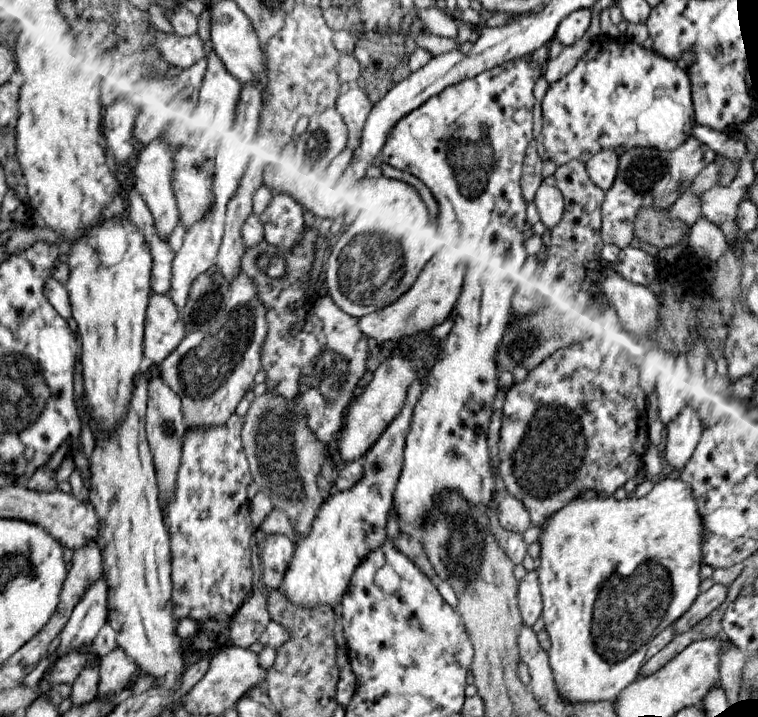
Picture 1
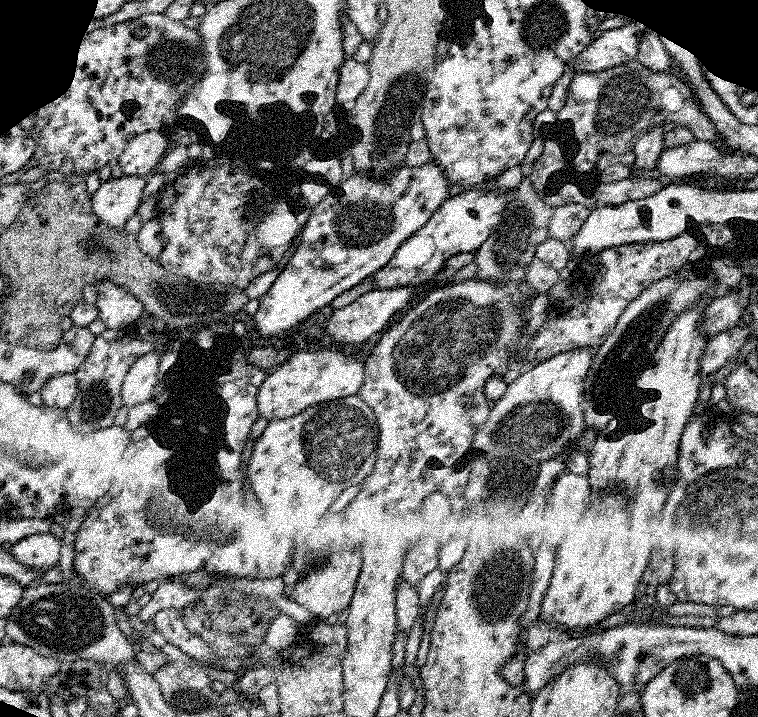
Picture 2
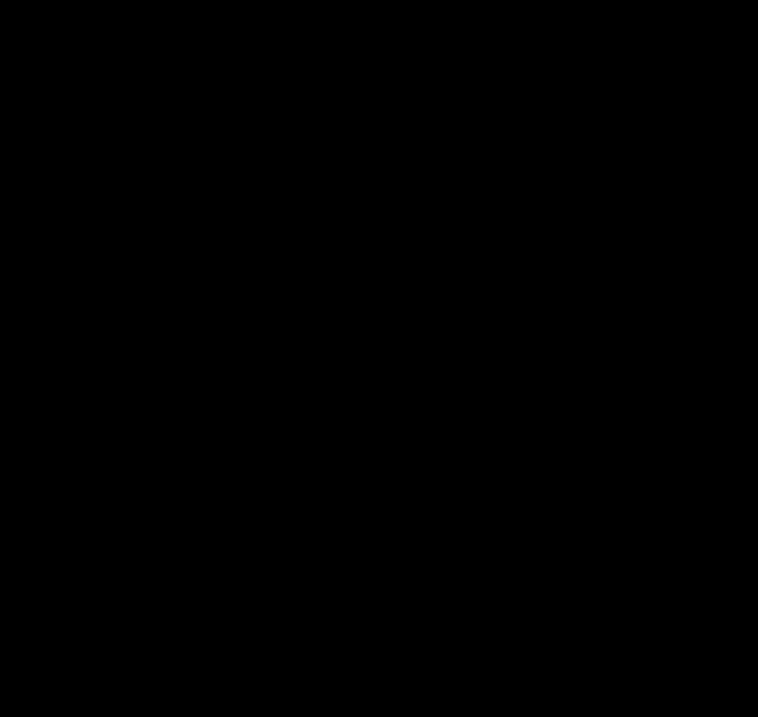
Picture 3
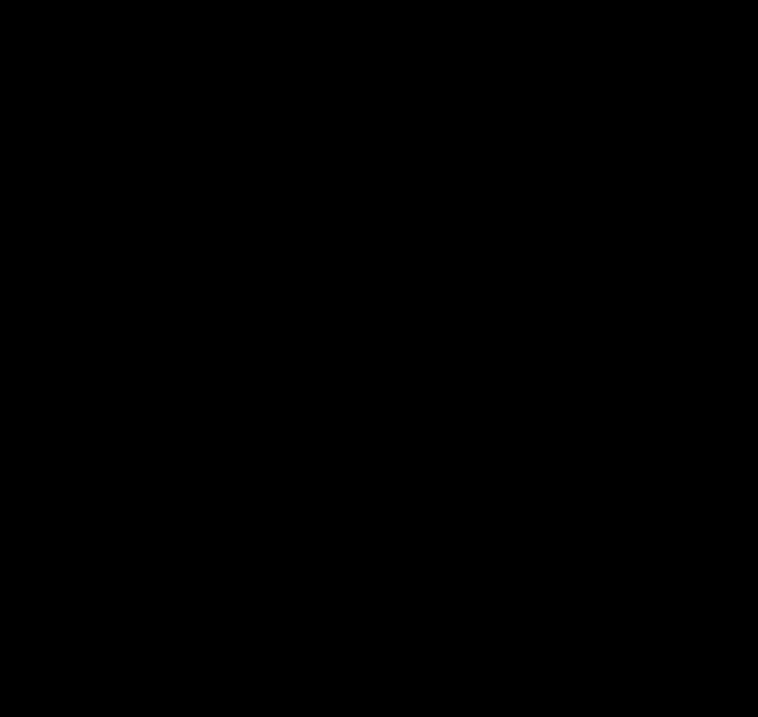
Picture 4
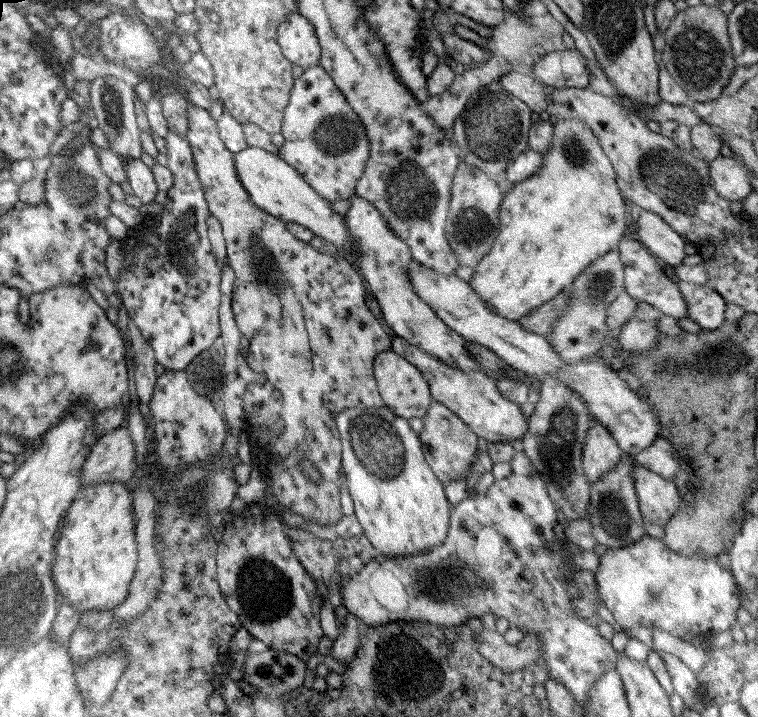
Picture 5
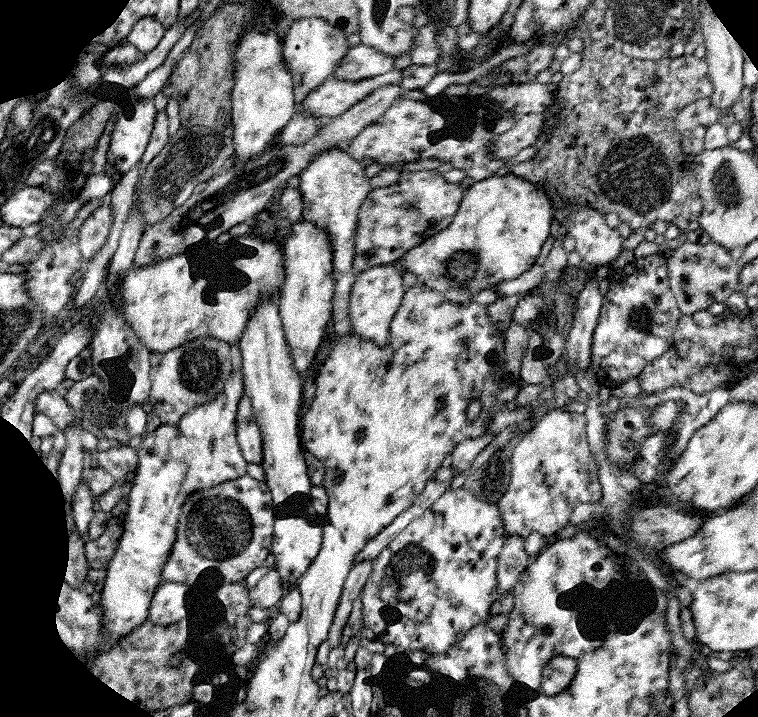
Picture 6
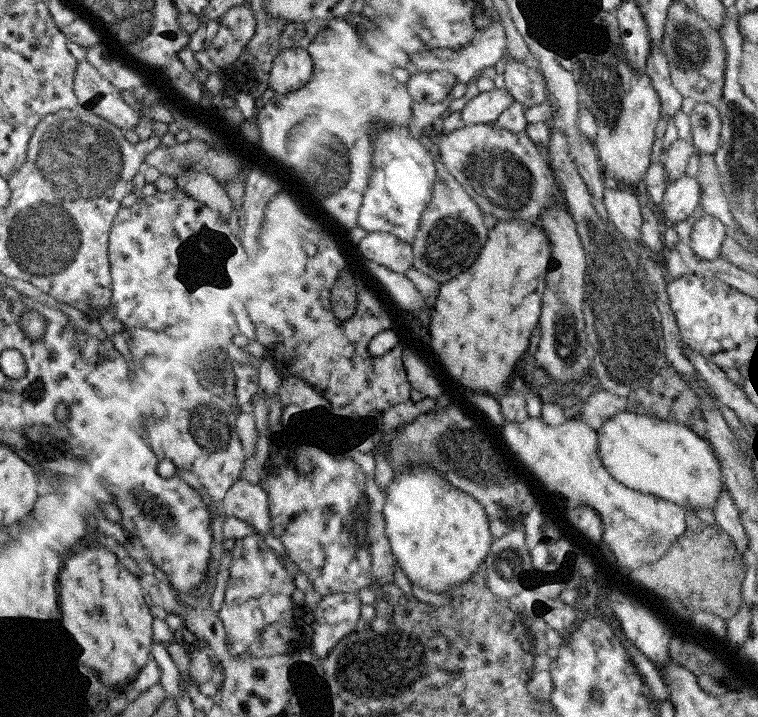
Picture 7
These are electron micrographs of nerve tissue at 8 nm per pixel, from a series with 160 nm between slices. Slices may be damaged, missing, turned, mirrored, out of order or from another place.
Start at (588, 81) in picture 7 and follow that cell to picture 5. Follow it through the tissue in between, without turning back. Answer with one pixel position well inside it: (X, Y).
(615, 28)

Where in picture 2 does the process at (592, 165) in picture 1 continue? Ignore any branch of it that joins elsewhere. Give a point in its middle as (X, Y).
(59, 393)

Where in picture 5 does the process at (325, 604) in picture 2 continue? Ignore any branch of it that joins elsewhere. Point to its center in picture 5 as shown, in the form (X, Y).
(319, 559)

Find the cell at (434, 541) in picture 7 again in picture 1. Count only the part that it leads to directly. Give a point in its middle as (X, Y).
(375, 262)

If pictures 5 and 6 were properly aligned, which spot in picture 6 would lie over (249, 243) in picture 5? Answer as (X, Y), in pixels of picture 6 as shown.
(358, 525)

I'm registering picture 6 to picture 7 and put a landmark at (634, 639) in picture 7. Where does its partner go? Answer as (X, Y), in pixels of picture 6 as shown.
(500, 8)

